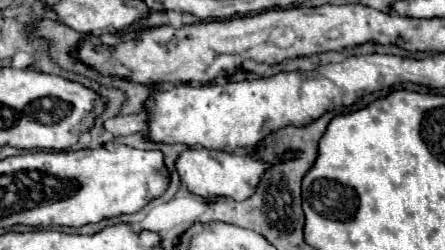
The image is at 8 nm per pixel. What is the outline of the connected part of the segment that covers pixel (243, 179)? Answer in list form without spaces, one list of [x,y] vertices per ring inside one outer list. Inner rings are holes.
[[[192,147],[180,153],[176,159],[176,171],[180,175],[182,185],[204,199],[216,199],[216,197],[230,197],[234,201],[244,201],[248,199],[260,181],[260,177],[266,171],[266,163],[256,161],[250,153],[244,155],[230,155],[224,151],[208,151],[204,147]],[[250,179],[252,179],[252,189],[250,189]]]

